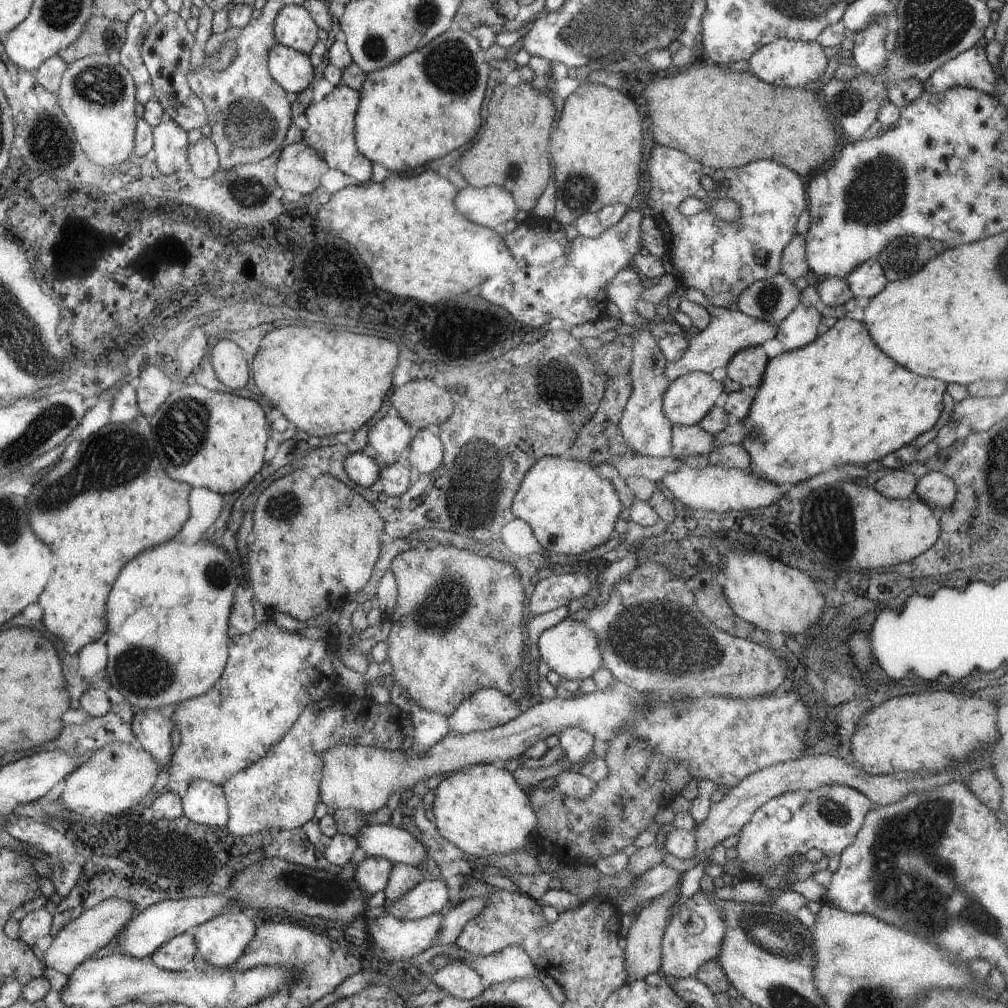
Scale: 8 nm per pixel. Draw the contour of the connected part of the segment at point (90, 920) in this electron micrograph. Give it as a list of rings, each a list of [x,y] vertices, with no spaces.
[[[108,898],[96,904],[93,908],[86,910],[78,918],[67,922],[56,937],[54,937],[50,948],[44,952],[44,964],[47,968],[54,969],[54,972],[61,972],[66,976],[85,962],[87,958],[93,957],[100,949],[105,948],[119,933],[123,927],[135,916],[134,904],[120,898]]]

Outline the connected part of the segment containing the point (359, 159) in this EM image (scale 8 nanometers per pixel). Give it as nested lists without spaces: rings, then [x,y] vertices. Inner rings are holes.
[[[337,85],[328,96],[311,103],[305,111],[309,126],[303,130],[303,142],[319,152],[330,169],[341,170],[363,185],[371,182],[373,162],[358,152],[355,143],[355,116],[360,98],[360,92],[348,86]]]

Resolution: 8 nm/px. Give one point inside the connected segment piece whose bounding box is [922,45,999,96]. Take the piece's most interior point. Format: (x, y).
(970, 69)

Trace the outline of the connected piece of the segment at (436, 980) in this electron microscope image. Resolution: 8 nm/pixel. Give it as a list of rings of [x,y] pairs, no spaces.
[[[451,961],[442,969],[430,971],[430,979],[437,989],[458,999],[474,999],[484,992],[482,978],[462,962]]]

